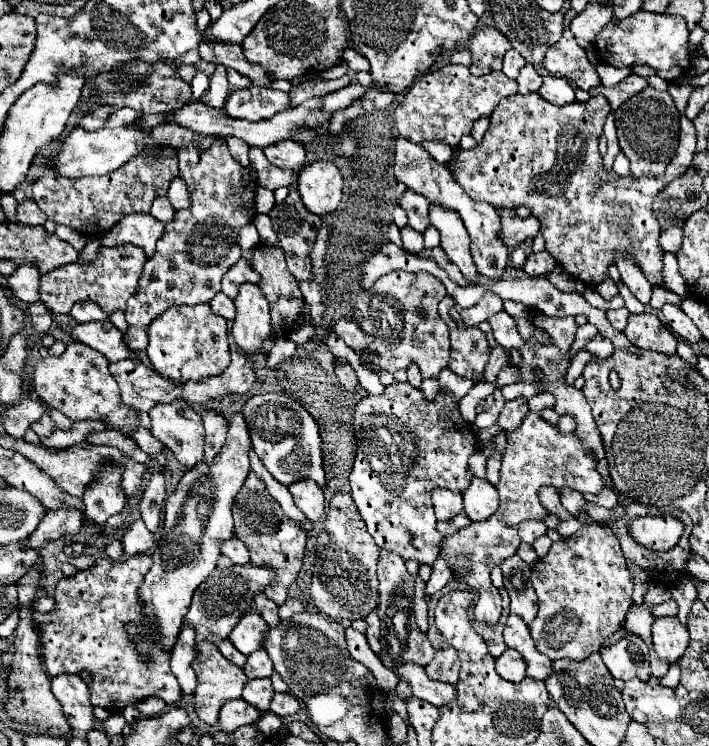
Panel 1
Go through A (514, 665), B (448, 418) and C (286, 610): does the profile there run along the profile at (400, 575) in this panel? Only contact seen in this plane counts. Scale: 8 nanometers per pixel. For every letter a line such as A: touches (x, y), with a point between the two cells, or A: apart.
A: apart
B: touches (394, 553)
C: apart

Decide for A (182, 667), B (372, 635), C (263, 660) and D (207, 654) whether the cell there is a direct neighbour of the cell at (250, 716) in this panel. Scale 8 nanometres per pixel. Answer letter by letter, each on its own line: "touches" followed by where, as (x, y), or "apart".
A: apart
B: apart
C: apart
D: touches (223, 706)

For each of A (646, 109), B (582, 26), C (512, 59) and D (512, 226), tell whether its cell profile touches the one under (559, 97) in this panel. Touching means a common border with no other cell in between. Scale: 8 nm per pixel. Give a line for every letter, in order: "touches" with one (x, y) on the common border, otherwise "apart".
A: apart
B: apart
C: apart
D: apart

